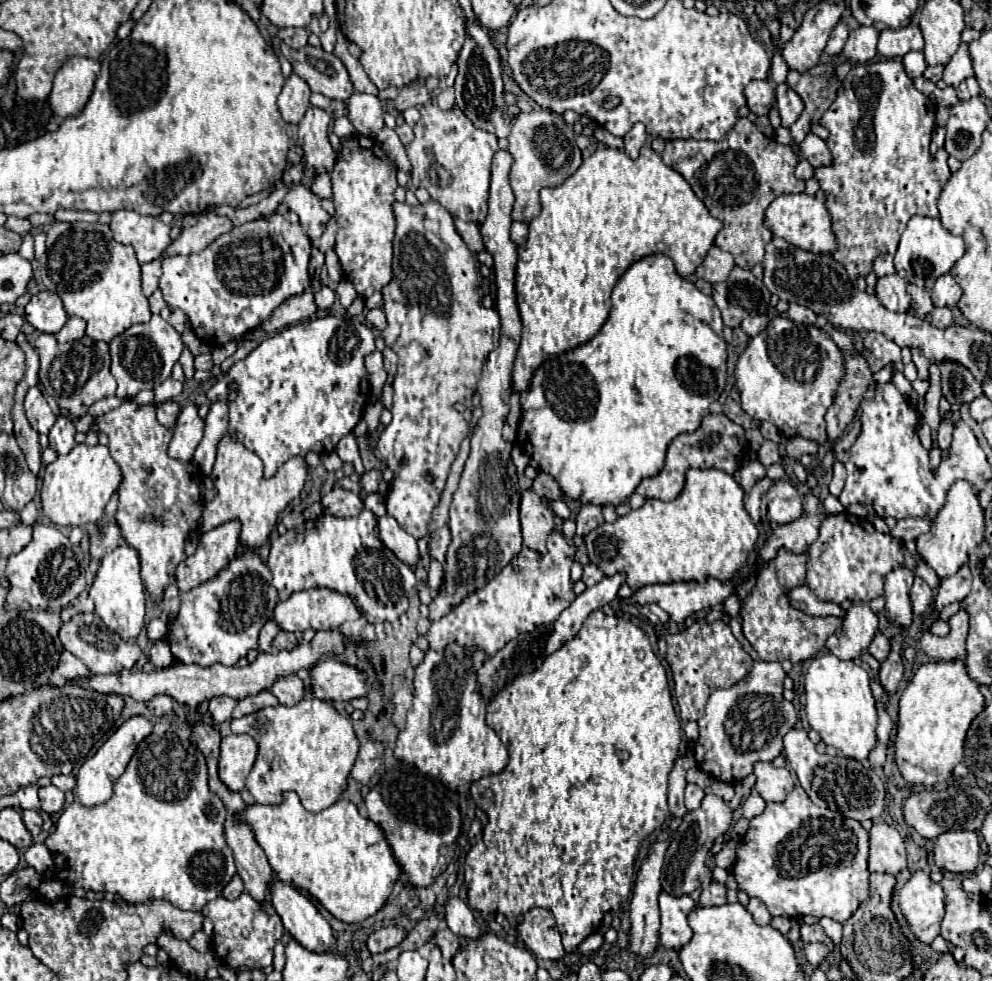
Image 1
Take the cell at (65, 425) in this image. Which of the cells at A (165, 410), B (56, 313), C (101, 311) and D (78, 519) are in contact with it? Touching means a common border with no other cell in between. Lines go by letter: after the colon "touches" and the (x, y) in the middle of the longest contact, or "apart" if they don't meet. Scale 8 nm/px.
A: apart
B: apart
C: apart
D: touches (70, 451)

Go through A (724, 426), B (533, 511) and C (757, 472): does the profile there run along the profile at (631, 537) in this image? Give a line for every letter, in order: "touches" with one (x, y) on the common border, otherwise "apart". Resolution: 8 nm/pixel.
A: touches (684, 481)
B: apart
C: touches (740, 485)

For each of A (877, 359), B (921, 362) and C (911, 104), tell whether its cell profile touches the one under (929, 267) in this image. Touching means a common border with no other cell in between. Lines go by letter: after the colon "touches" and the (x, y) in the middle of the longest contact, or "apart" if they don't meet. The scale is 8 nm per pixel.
A: apart
B: apart
C: touches (906, 225)

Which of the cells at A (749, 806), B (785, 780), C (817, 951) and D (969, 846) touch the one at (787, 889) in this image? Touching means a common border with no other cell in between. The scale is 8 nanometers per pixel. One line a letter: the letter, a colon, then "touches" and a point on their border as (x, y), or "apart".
A: touches (760, 813)
B: touches (784, 799)
C: apart
D: apart

